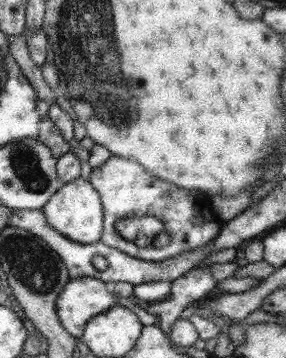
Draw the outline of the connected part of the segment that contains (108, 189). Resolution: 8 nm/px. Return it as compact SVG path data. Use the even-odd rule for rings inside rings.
M110 156L103 164L93 168L89 182L97 190L102 202L102 235L100 242L107 247L122 250L131 257L143 261L161 261L183 253L207 241L221 231L221 223L211 211L208 195L198 189L186 190L171 182L156 178L135 160ZM153 216L163 224L163 233L169 235L169 243L162 248L138 248L131 243L115 243L115 221L124 217Z

